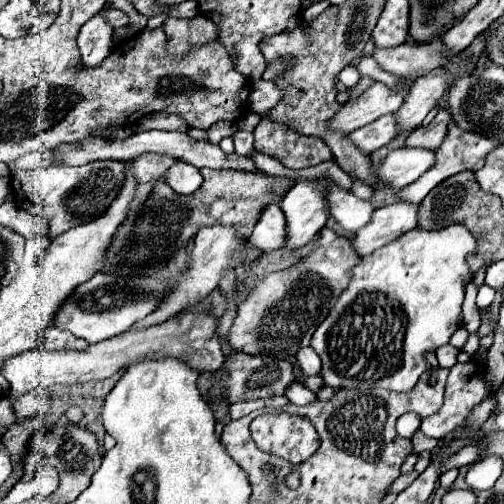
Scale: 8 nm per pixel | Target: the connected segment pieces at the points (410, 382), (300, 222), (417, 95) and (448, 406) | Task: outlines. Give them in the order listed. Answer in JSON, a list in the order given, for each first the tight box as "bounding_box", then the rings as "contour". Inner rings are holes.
[{"bounding_box":[312,225,476,391],"contour":[[[450,225],[440,231],[412,229],[392,243],[376,249],[370,257],[362,257],[350,271],[350,283],[340,295],[338,303],[330,309],[328,317],[318,325],[312,337],[312,349],[322,359],[322,379],[334,389],[374,389],[384,387],[390,391],[410,391],[420,375],[430,369],[424,359],[426,351],[446,345],[452,333],[462,327],[462,301],[464,279],[472,277],[466,257],[474,253],[476,239],[462,225]]]},{"bounding_box":[280,181,330,251],"contour":[[[316,181],[296,183],[280,201],[280,209],[286,217],[286,251],[310,243],[330,217],[326,189]]]},{"bounding_box":[396,67,450,135],"contour":[[[444,67],[434,69],[430,75],[418,77],[412,87],[408,97],[404,99],[402,107],[396,111],[396,121],[398,121],[398,135],[406,135],[414,131],[416,127],[422,125],[424,117],[434,109],[450,85]]]},{"bounding_box":[422,361,490,439],"contour":[[[472,361],[466,363],[466,365],[454,365],[450,369],[450,375],[448,375],[448,381],[446,381],[446,393],[444,393],[444,405],[430,417],[422,419],[422,433],[428,435],[428,437],[436,437],[436,439],[444,439],[452,433],[458,433],[458,431],[464,431],[468,427],[468,417],[472,413],[472,409],[476,405],[480,405],[488,395],[490,395],[490,389],[486,385],[486,377],[480,373],[482,371],[482,365],[474,365]]]}]

